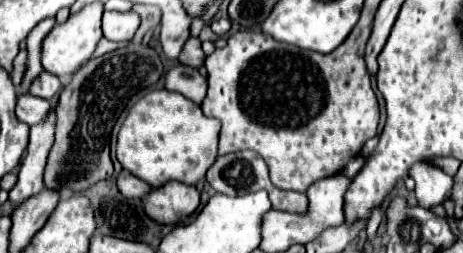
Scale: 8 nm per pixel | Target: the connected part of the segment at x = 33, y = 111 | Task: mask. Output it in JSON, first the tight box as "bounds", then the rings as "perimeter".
{"bounds":[16,94,50,126],"perimeter":[[[18,94],[16,100],[18,100],[16,102],[16,116],[18,116],[18,120],[26,122],[28,126],[42,122],[46,118],[46,114],[50,112],[50,102],[40,100],[32,94]]]}

